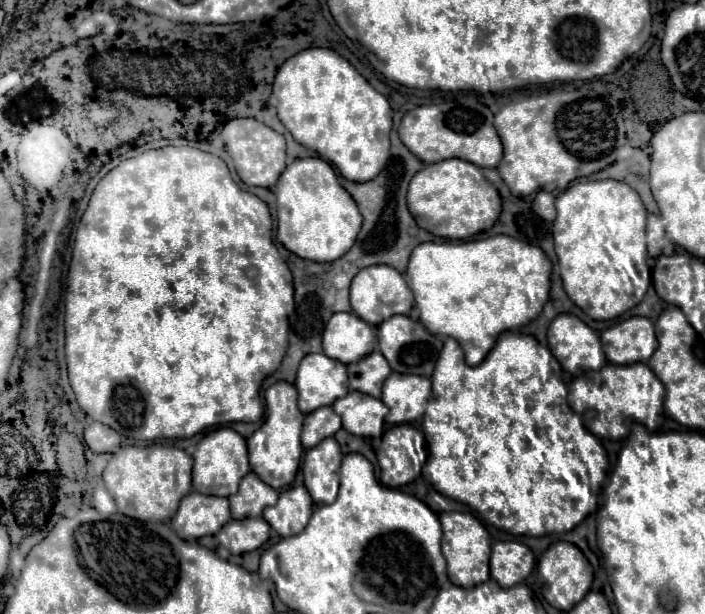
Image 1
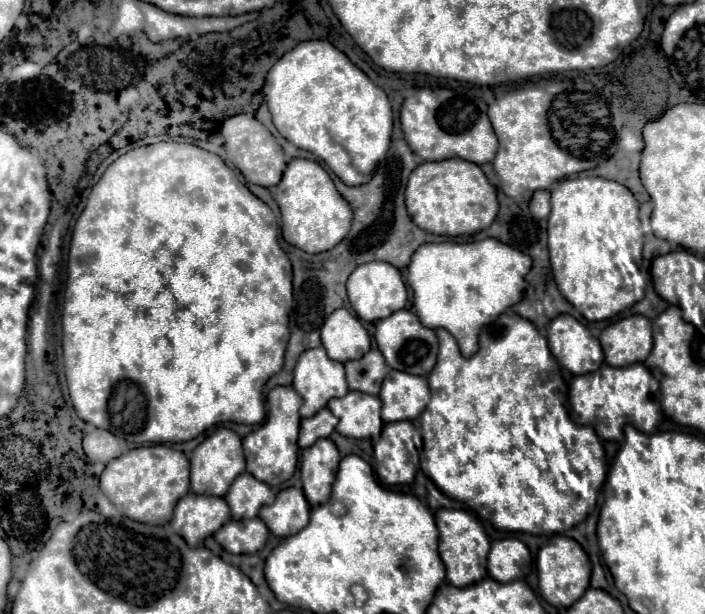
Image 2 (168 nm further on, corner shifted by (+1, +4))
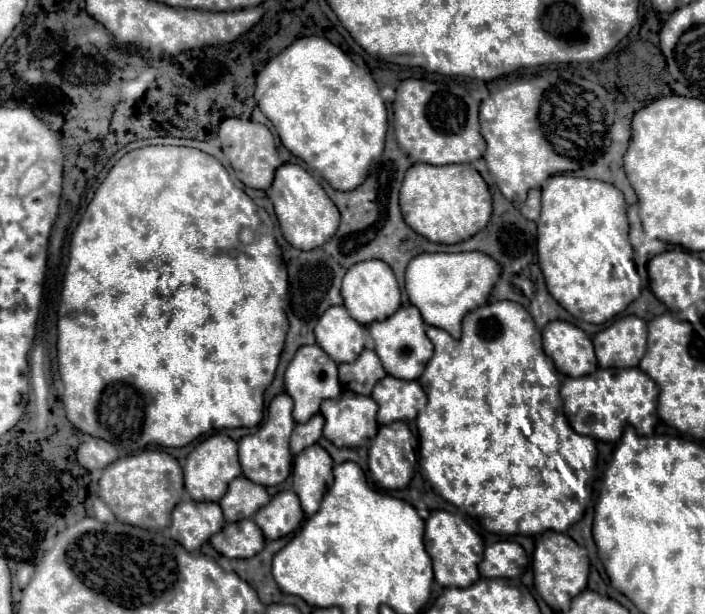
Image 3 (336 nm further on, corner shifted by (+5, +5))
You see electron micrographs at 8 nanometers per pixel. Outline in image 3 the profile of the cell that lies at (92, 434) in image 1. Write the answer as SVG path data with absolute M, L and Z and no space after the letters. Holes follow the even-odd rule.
M84 435L82 443L76 451L78 463L80 467L94 471L94 469L104 469L110 463L114 463L118 459L118 451L112 443L104 441L104 439L96 439L92 435Z

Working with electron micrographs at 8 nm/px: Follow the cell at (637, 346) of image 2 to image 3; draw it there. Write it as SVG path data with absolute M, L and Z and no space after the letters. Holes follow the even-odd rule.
M636 315L622 317L594 337L600 367L638 367L646 351L646 323Z

